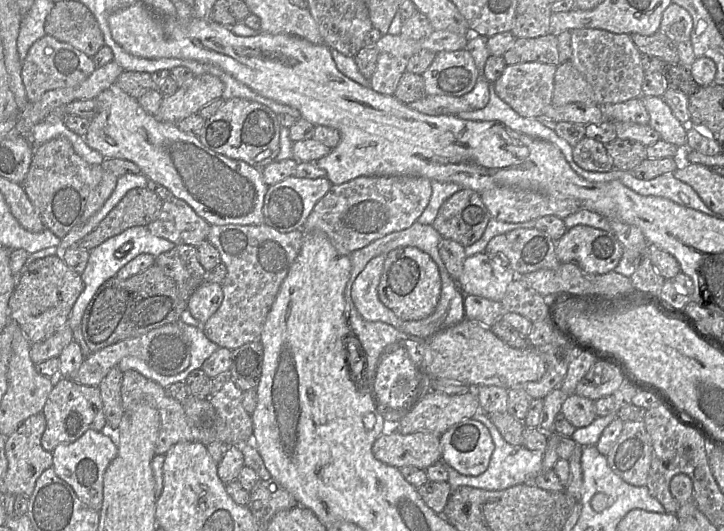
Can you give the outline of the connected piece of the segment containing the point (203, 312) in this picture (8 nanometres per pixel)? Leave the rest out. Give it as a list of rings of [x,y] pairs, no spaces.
[[[203,281],[187,301],[187,309],[195,319],[204,324],[217,311],[222,300],[222,285]]]

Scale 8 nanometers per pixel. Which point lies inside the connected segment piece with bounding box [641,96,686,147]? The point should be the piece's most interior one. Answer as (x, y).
(661, 119)

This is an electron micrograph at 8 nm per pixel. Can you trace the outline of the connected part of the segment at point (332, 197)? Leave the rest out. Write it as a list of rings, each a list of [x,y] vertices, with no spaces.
[[[359,176],[332,185],[304,222],[304,234],[324,232],[345,255],[389,233],[409,228],[426,209],[432,194],[431,180],[420,176]]]

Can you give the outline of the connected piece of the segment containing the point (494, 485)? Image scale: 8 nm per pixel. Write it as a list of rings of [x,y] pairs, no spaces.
[[[480,410],[473,415],[472,419],[481,422],[488,428],[494,443],[494,451],[490,458],[488,468],[478,476],[466,476],[460,474],[448,464],[442,462],[448,472],[447,482],[450,485],[451,490],[453,491],[456,488],[462,486],[470,486],[485,490],[505,490],[518,484],[534,484],[535,477],[542,471],[542,460],[544,452],[531,451],[524,447],[524,445],[514,446],[509,444],[505,441],[488,415]]]

